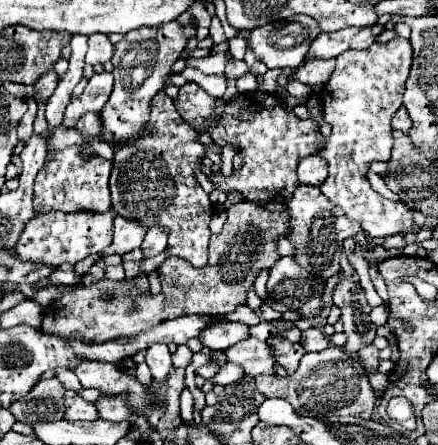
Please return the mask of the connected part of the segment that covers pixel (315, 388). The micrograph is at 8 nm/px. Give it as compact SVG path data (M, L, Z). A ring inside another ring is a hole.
M330 346L322 352L306 354L292 376L286 378L256 376L254 384L264 396L284 398L296 408L296 412L304 416L316 416L316 418L322 416L370 418L376 404L376 394L372 394L372 386L368 382L366 372L350 354L346 354L338 346Z

